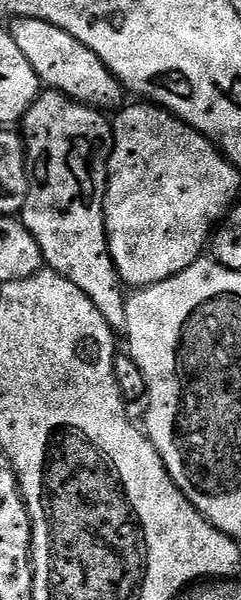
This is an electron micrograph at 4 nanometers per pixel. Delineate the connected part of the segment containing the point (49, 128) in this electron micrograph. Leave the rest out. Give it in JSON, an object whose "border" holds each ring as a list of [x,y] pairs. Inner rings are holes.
{"border":[[[51,89],[43,90],[34,100],[34,104],[27,109],[20,124],[20,131],[26,144],[26,162],[30,173],[30,196],[26,198],[26,203],[20,212],[20,218],[22,224],[32,233],[32,237],[36,237],[36,245],[40,245],[43,264],[49,270],[55,271],[60,277],[72,281],[72,285],[76,285],[76,289],[83,291],[92,301],[92,305],[96,305],[96,309],[100,309],[100,317],[104,317],[104,321],[110,326],[111,331],[122,333],[125,332],[126,322],[128,321],[128,309],[126,308],[128,291],[110,256],[110,236],[106,234],[106,177],[110,166],[110,151],[114,147],[114,128],[111,120],[105,119],[102,115],[105,114],[99,108],[78,103],[75,99],[69,99],[64,93]]]}

